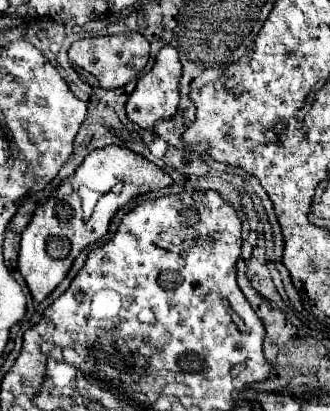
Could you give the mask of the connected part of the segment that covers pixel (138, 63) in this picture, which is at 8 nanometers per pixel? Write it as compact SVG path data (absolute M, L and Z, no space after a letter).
M139 32L85 38L85 40L77 40L71 44L69 62L75 68L83 68L85 72L93 74L99 80L101 88L121 88L145 68L149 60L149 46L151 46L149 40Z

